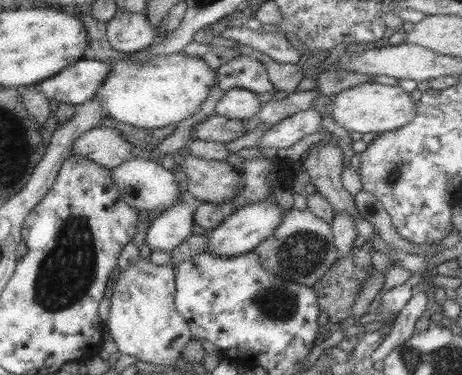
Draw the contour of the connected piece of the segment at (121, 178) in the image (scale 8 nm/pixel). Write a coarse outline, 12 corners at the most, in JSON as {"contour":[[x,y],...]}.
{"contour":[[133,157],[110,169],[137,210],[165,211],[183,196],[173,170]]}

